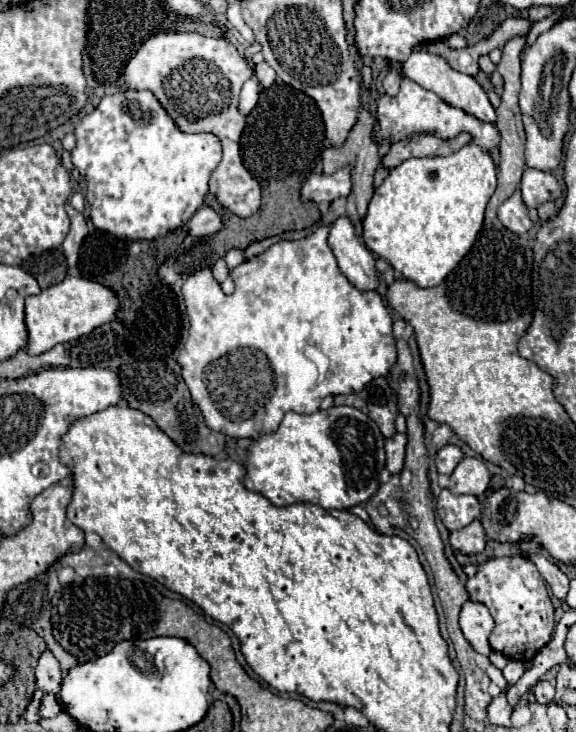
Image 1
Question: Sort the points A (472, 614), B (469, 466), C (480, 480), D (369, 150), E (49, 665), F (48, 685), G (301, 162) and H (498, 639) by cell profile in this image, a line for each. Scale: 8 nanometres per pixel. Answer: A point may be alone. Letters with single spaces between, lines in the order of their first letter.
A
B C
D
E F
G
H

